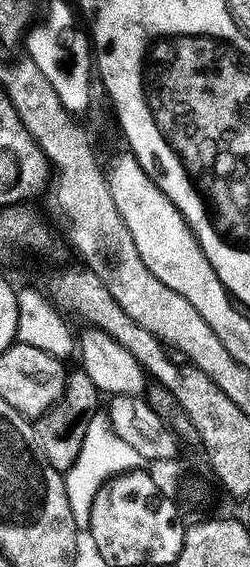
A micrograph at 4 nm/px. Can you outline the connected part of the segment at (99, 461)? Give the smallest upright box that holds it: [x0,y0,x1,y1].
[65,413,145,530]

